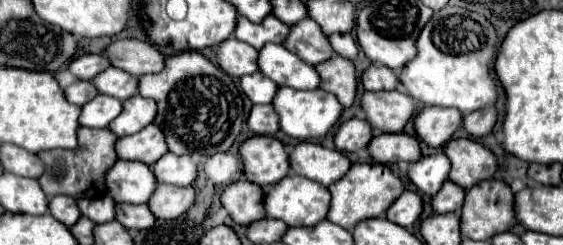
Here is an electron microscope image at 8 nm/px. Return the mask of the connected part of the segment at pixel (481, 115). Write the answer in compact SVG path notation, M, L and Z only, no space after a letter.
M488 106L484 110L476 110L476 112L468 114L468 116L464 116L464 128L474 138L482 138L482 136L492 132L492 128L496 124L496 118L498 118L496 108Z

